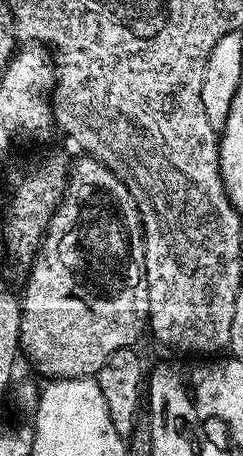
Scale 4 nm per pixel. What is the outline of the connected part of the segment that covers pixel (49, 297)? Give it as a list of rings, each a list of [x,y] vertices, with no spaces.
[[[81,156],[77,163],[70,165],[67,170],[67,185],[65,193],[61,196],[61,203],[57,205],[57,211],[51,216],[49,226],[45,230],[45,237],[36,258],[33,259],[29,270],[29,284],[25,288],[25,298],[20,299],[21,304],[21,349],[33,361],[33,366],[41,374],[46,374],[46,379],[54,378],[91,378],[97,373],[97,369],[122,348],[134,345],[133,341],[140,336],[141,330],[146,329],[147,315],[149,313],[149,289],[145,279],[145,233],[141,231],[141,214],[137,211],[135,200],[131,192],[127,192],[127,184],[111,172],[111,168],[104,166],[99,160],[88,156]]]

